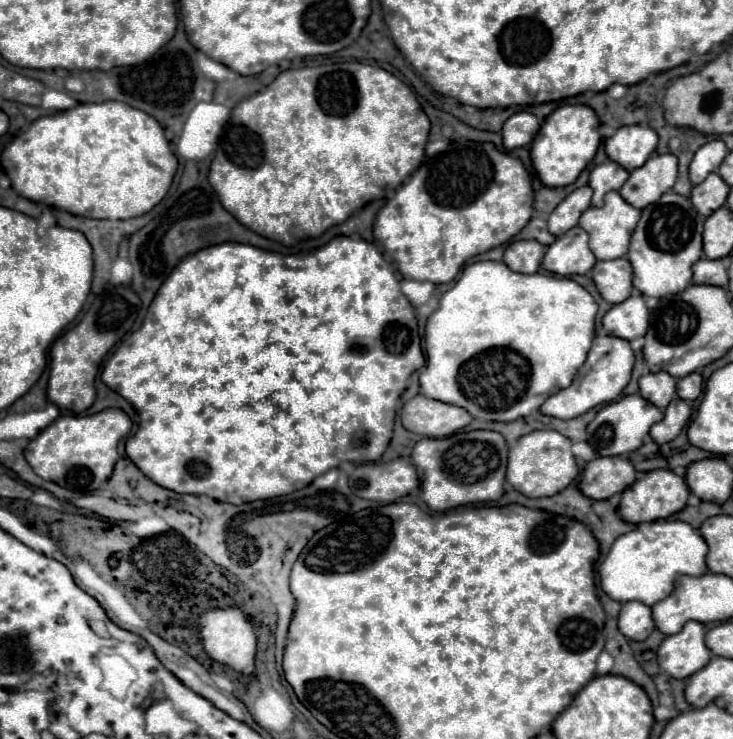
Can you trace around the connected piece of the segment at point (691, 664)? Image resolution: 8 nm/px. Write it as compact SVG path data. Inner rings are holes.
M687 622L679 634L667 636L657 652L659 666L673 678L689 678L711 660L705 646L705 628L701 622Z

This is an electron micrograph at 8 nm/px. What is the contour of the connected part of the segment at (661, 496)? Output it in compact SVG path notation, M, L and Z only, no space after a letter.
M653 470L653 472L647 472L645 478L637 480L635 484L631 484L631 488L627 488L621 494L619 514L621 514L623 520L633 522L633 524L653 522L653 520L659 520L659 518L669 518L671 514L685 508L687 496L689 496L689 488L685 484L685 478L677 476L671 470Z

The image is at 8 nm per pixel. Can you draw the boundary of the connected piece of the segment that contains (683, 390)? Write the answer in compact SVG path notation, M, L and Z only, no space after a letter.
M693 372L685 378L677 380L677 396L683 400L697 400L703 392L703 378L701 374Z

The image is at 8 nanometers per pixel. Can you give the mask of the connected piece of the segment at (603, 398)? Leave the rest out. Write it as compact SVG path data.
M595 336L593 338L593 346L589 350L589 356L585 360L585 364L577 370L573 384L553 396L549 396L543 406L541 412L553 418L577 418L579 414L589 412L591 408L599 406L599 404L607 404L613 402L621 396L623 388L629 384L631 380L631 370L635 364L635 354L629 346L627 340L623 338L613 338L613 336Z

